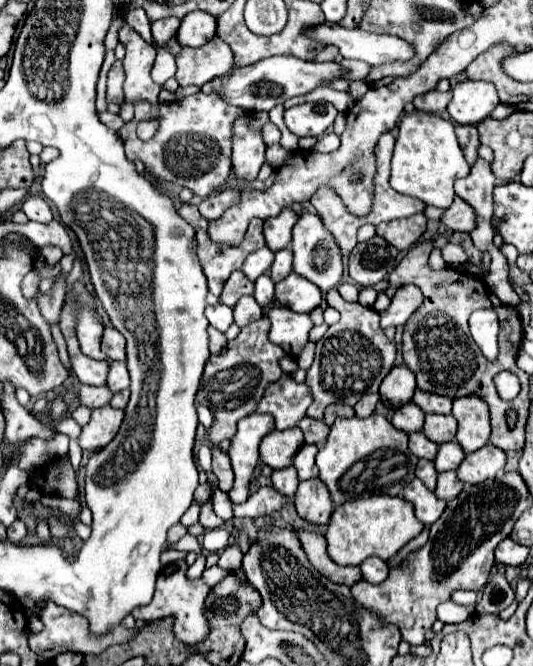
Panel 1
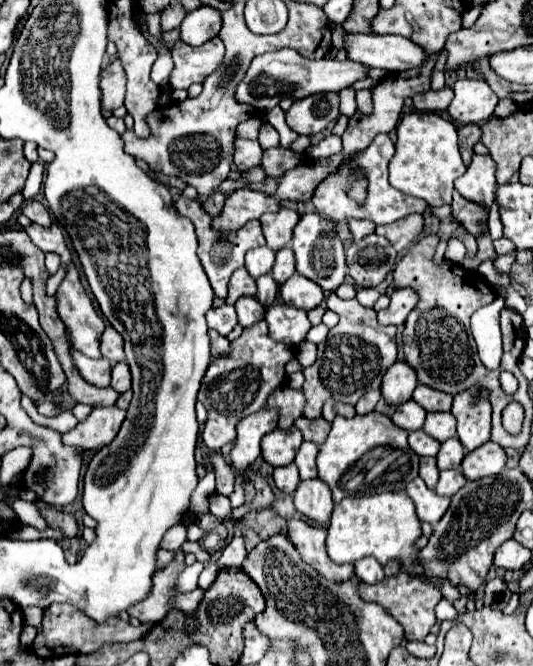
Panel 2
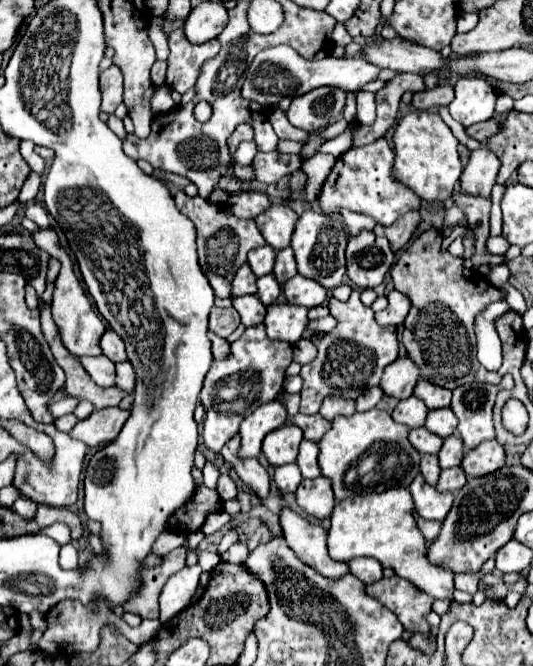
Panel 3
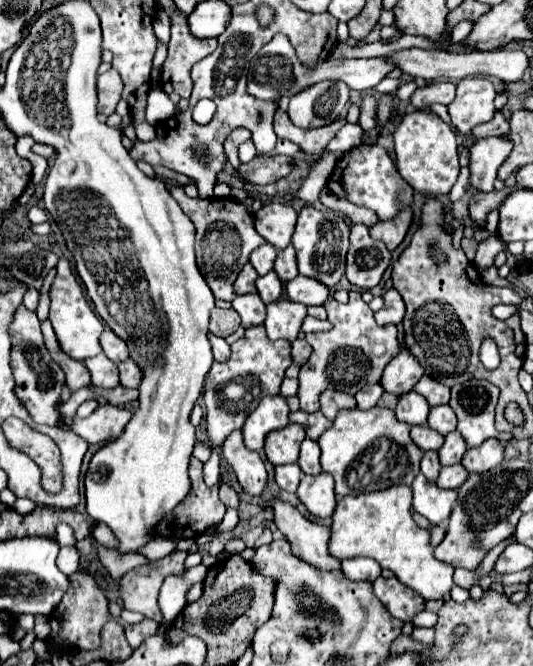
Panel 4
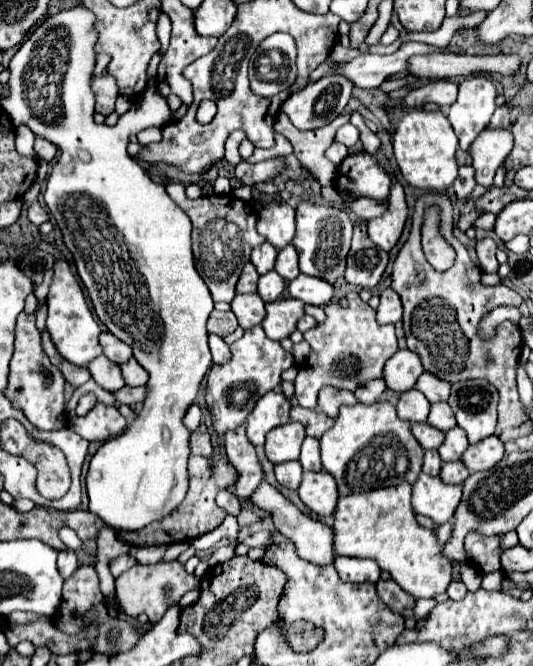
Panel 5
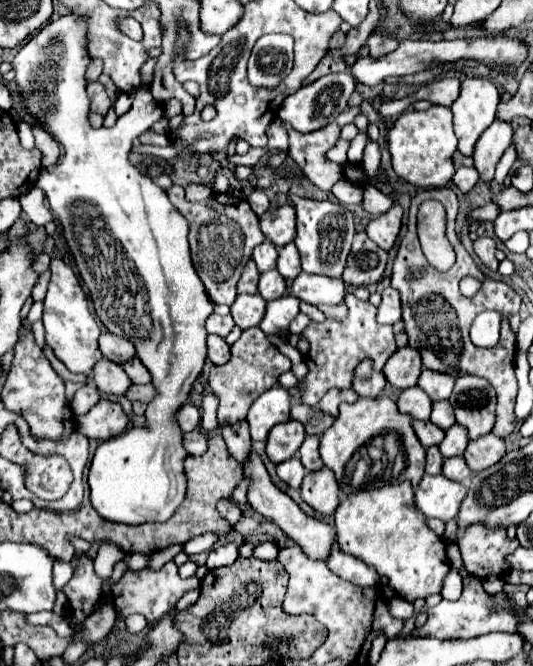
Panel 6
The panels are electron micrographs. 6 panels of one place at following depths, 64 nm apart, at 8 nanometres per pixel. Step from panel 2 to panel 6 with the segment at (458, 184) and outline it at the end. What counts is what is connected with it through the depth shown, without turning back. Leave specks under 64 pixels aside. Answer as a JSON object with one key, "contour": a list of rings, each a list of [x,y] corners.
{"contour":[[[494,120],[494,124],[484,130],[474,146],[474,168],[480,174],[480,182],[490,182],[494,178],[494,168],[506,148],[512,144],[512,126],[508,122]]]}

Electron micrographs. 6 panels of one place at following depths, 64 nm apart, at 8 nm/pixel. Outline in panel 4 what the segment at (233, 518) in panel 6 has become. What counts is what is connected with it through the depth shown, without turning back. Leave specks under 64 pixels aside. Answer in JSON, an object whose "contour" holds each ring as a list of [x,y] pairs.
{"contour":[[[226,482],[220,484],[220,500],[222,500],[226,506],[238,508],[238,494],[236,494],[236,490],[234,490],[230,484],[226,484]]]}

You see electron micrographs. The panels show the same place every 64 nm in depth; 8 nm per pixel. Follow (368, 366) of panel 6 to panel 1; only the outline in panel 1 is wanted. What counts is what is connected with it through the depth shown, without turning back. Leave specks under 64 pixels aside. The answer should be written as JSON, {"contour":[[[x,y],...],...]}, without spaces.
{"contour":[[[368,394],[368,396],[362,396],[360,402],[354,406],[354,412],[358,418],[366,418],[370,414],[374,414],[374,408],[378,404],[378,394]]]}

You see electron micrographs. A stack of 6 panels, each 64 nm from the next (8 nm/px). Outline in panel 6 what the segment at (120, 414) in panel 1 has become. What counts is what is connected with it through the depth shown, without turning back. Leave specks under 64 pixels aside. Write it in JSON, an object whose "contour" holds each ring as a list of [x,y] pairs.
{"contour":[[[100,400],[84,416],[74,416],[76,432],[100,442],[120,436],[128,428],[128,424],[130,424],[130,418],[122,412],[122,406],[108,400]]]}

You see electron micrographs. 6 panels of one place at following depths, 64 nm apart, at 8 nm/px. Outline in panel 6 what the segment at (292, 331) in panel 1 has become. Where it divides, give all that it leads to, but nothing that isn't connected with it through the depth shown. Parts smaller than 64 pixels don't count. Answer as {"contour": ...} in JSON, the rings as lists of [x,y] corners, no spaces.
{"contour":[[[282,296],[280,300],[272,300],[266,304],[266,316],[260,322],[260,328],[266,334],[278,336],[280,332],[288,332],[290,322],[300,312],[300,300],[296,296]]]}

